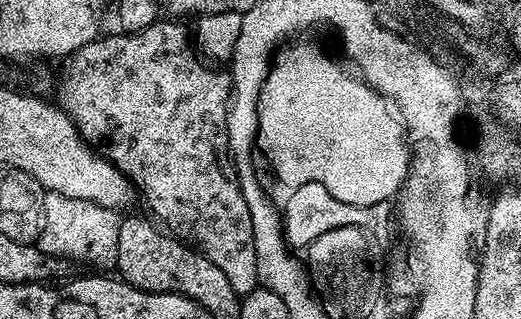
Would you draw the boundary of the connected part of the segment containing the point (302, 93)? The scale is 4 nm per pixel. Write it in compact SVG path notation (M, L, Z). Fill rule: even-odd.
M308 41L305 46L298 46L294 50L288 50L280 58L280 66L274 70L274 74L268 80L264 98L262 98L262 112L259 114L259 128L257 135L257 147L268 157L268 162L272 165L272 170L276 173L276 178L282 185L288 186L289 191L297 190L304 184L322 184L335 197L343 203L356 205L377 204L378 201L392 200L404 189L404 184L408 180L410 173L411 149L407 145L407 135L403 126L403 121L395 116L389 101L384 95L377 93L357 73L352 74L344 68L336 59L326 54L315 41Z

